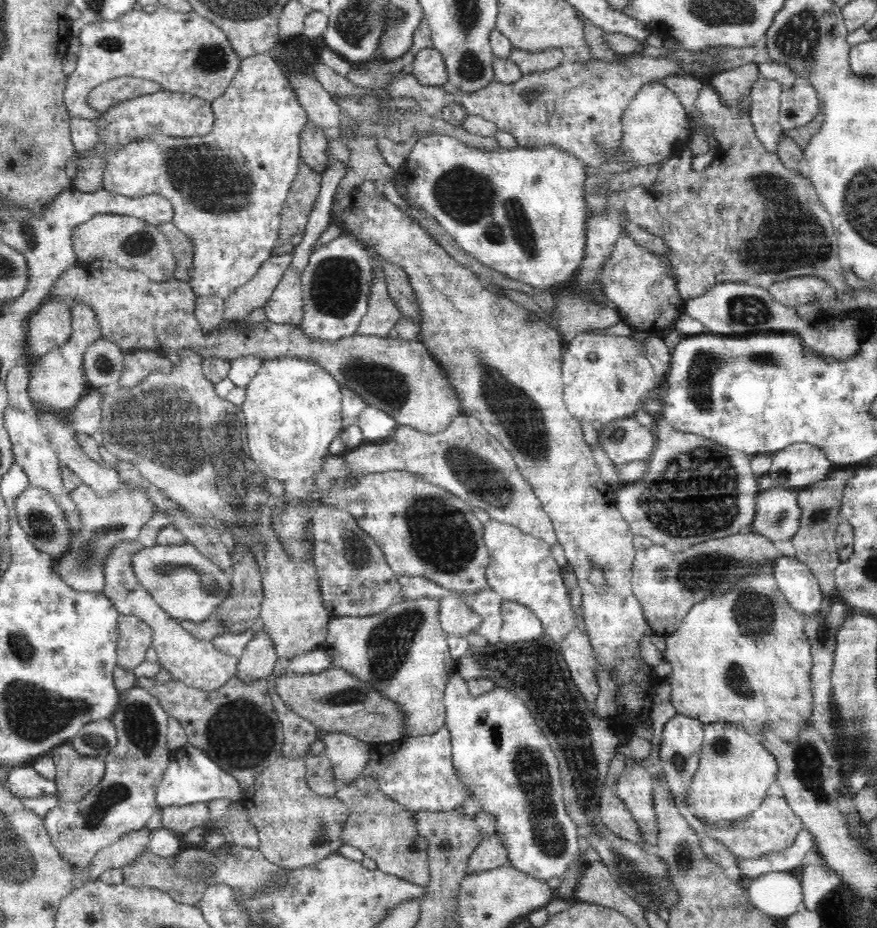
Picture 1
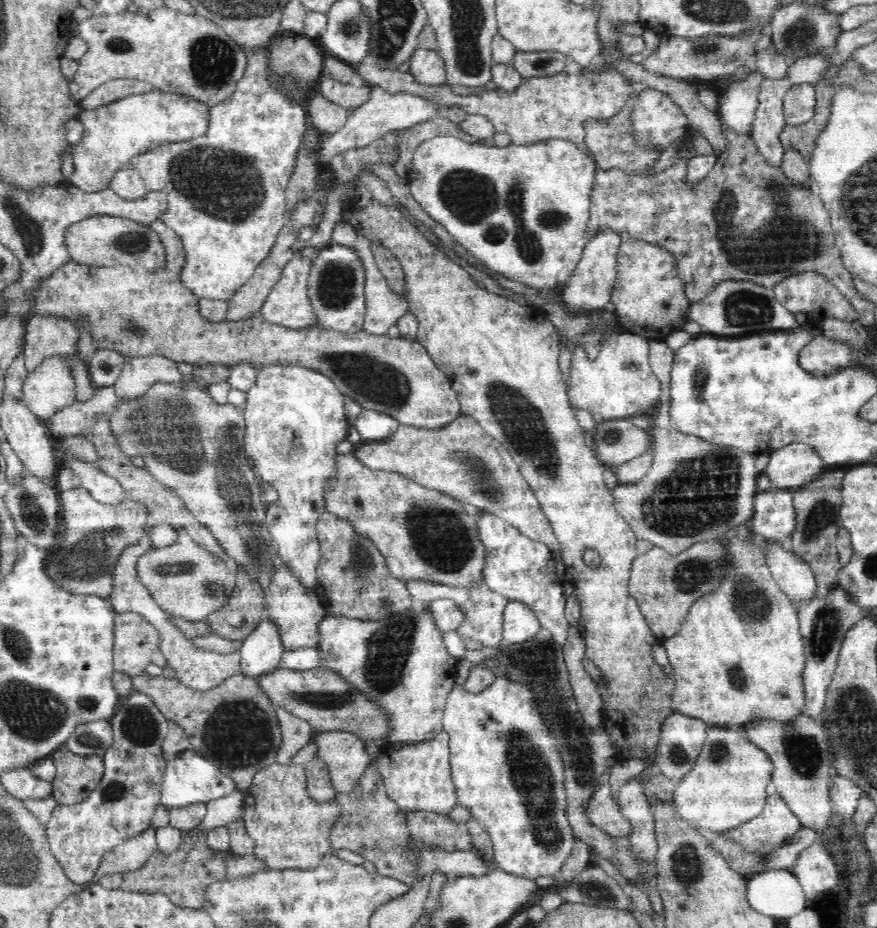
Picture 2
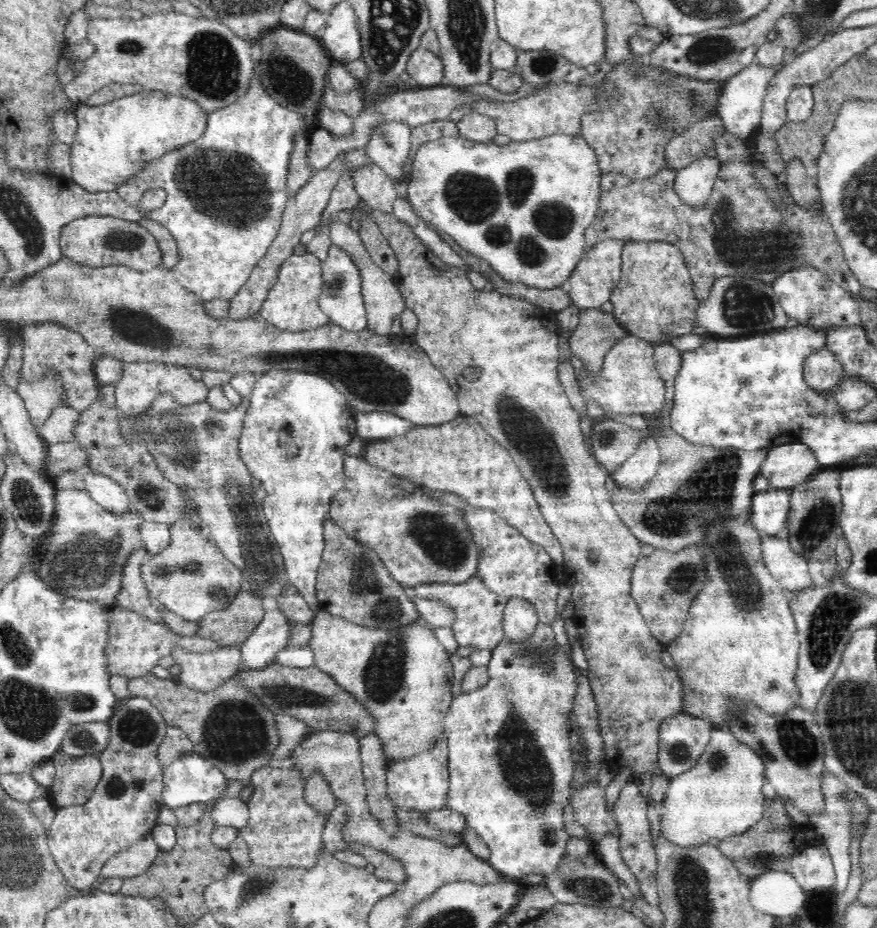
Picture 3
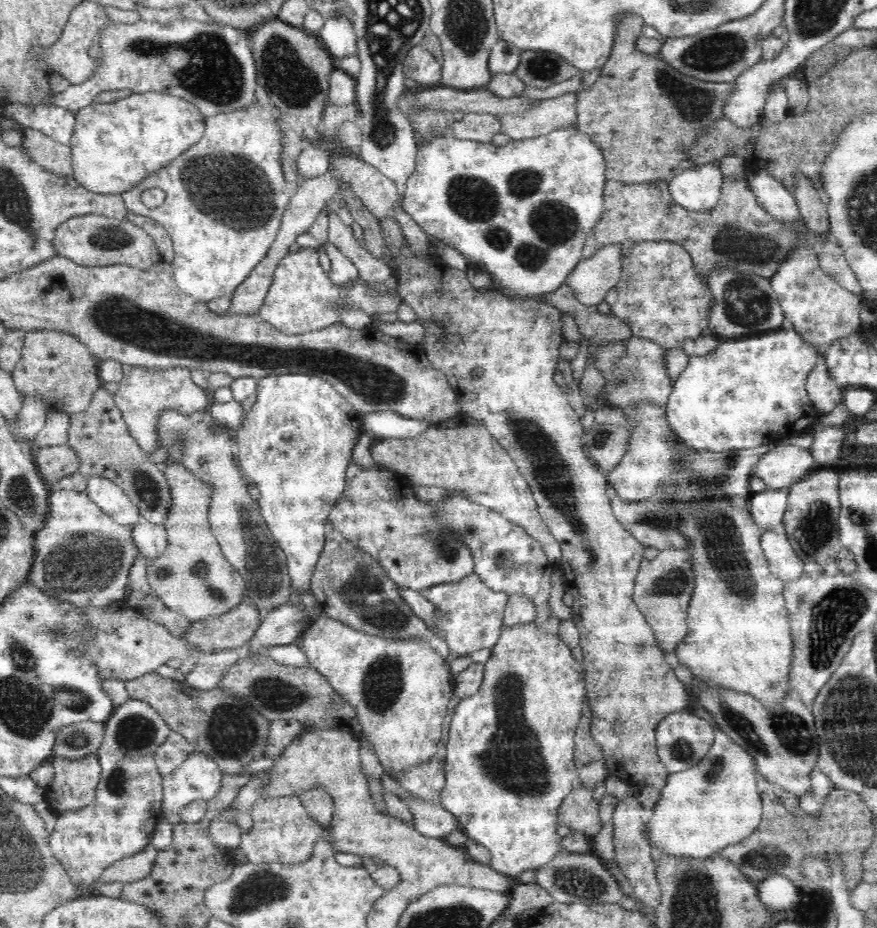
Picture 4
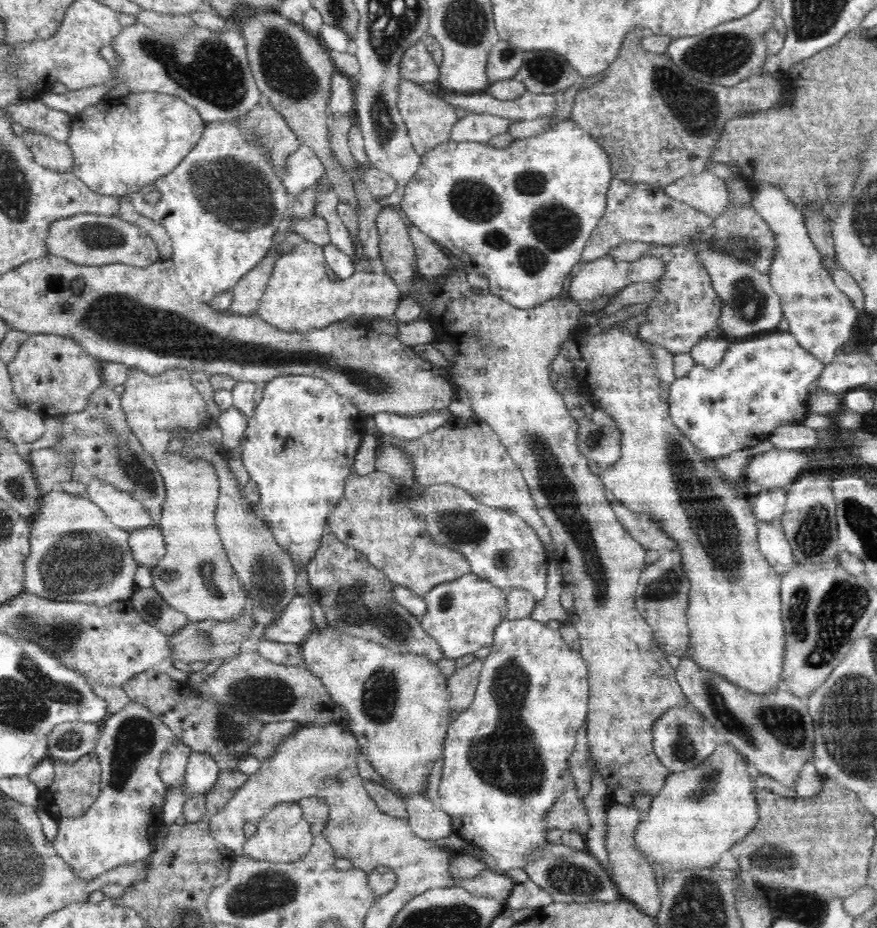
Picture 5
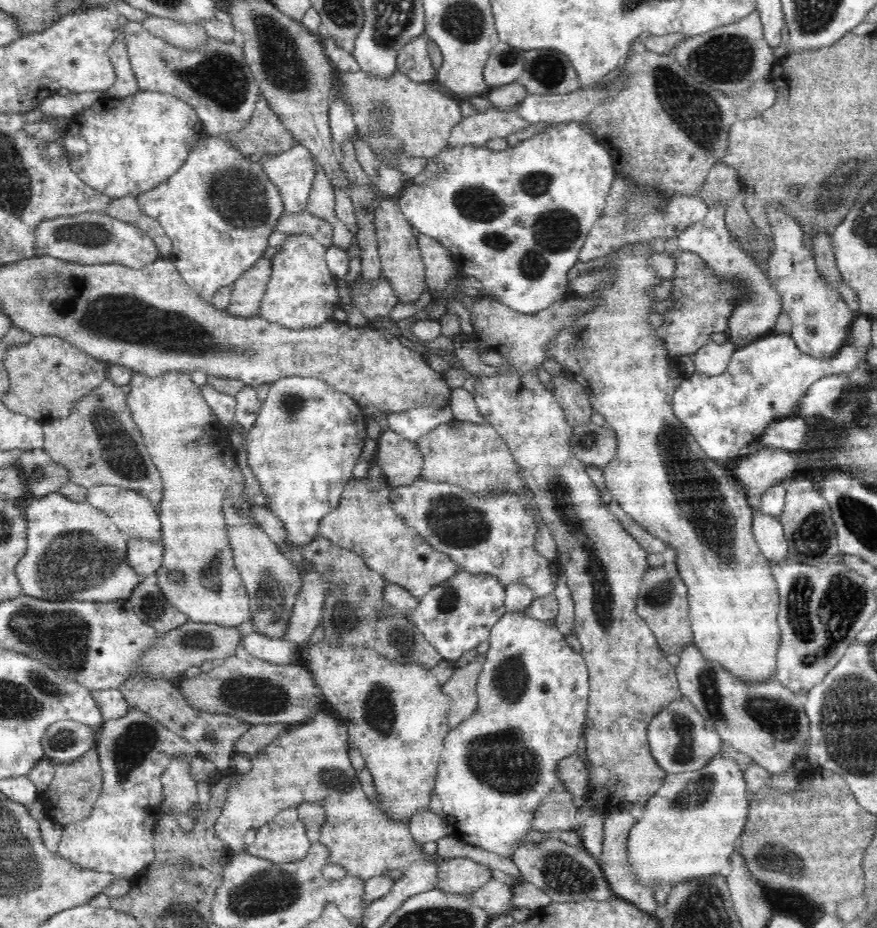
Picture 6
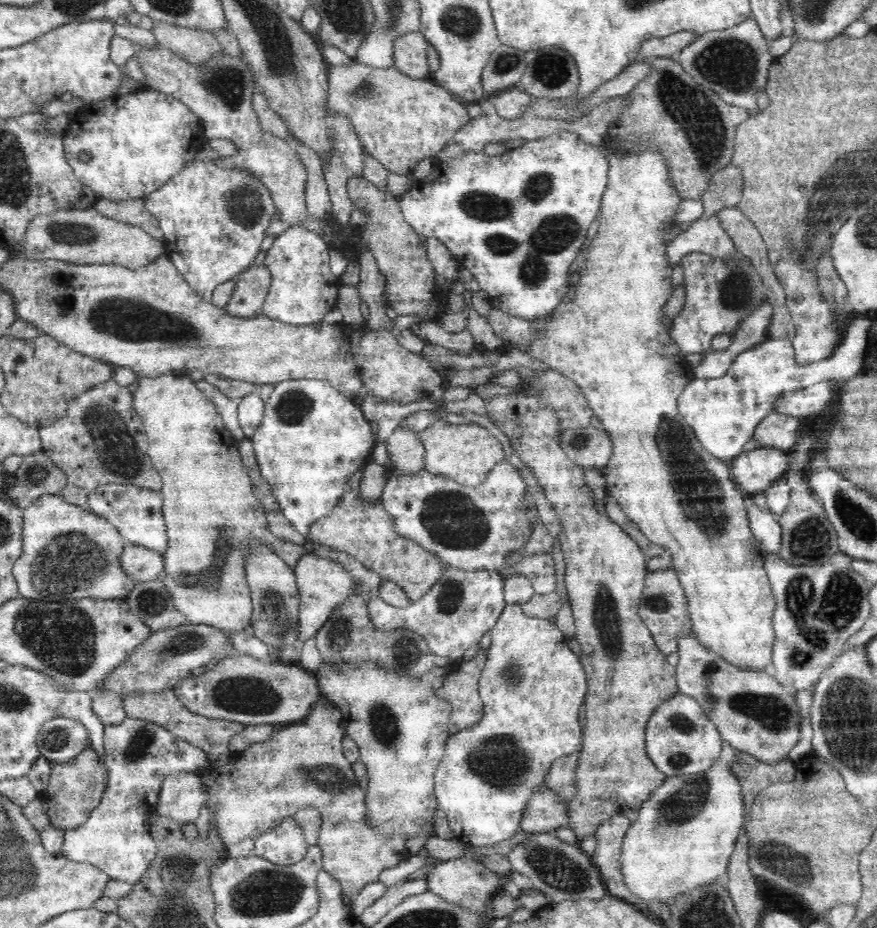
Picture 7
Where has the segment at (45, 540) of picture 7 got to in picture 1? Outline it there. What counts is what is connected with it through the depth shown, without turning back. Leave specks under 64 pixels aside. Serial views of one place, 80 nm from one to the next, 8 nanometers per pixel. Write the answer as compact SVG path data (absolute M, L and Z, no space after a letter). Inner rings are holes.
M121 477L123 486L112 496L100 498L86 484L70 492L70 499L78 507L82 528L73 532L70 548L58 559L53 559L55 572L76 592L103 592L106 586L104 579L104 562L125 541L136 541L141 529L157 513L154 503L140 487L130 487L131 480Z

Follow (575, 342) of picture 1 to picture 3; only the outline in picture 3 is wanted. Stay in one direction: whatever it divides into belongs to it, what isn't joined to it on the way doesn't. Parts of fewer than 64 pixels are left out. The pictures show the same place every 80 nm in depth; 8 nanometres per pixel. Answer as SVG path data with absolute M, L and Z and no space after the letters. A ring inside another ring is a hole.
M628 334L618 340L606 354L602 370L596 376L585 372L582 366L580 377L582 398L591 398L607 414L658 413L666 404L666 385L656 369L654 344L638 336Z

